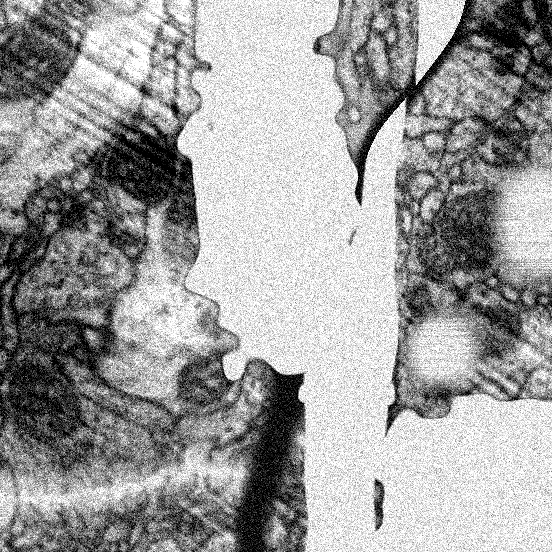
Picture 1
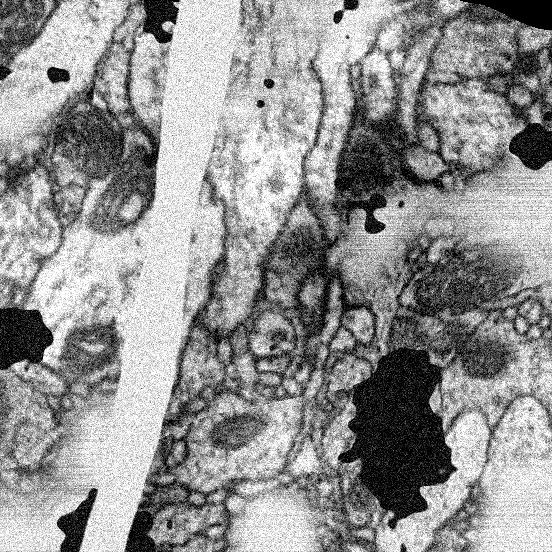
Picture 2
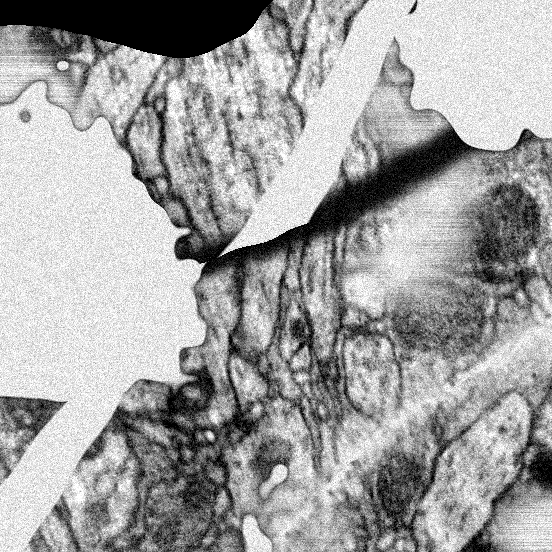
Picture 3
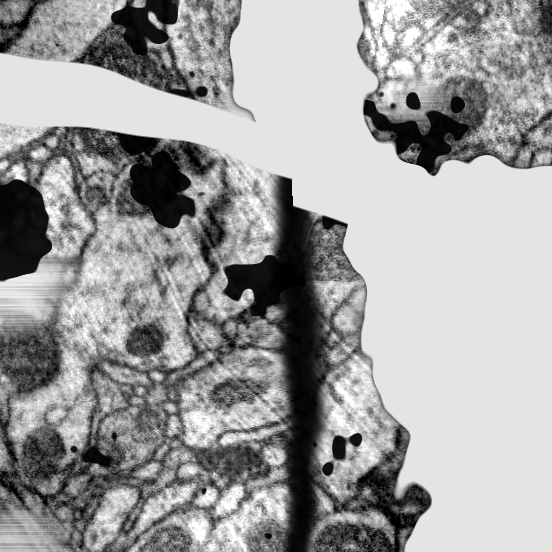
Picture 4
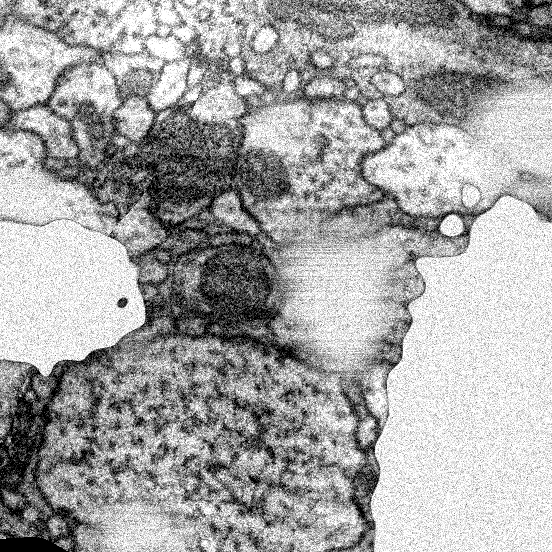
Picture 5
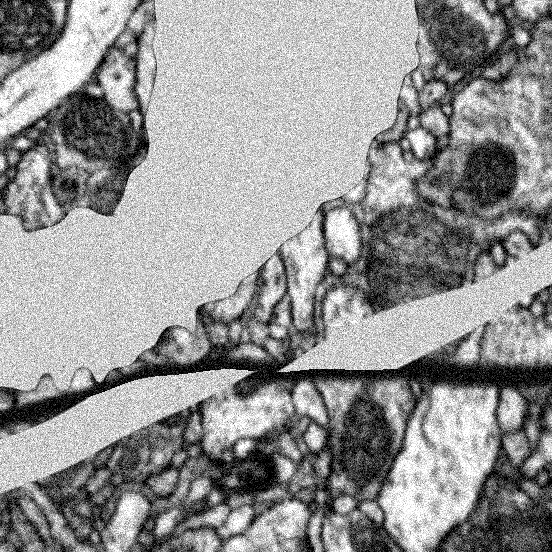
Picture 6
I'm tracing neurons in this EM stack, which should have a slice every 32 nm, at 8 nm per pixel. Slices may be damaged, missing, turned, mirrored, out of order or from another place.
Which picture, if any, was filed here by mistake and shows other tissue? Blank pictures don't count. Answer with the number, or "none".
5

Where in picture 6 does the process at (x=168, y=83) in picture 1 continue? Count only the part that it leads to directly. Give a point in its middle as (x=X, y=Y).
(x=117, y=76)

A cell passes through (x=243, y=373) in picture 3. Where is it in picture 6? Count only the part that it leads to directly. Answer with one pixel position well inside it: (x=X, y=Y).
(x=218, y=333)

